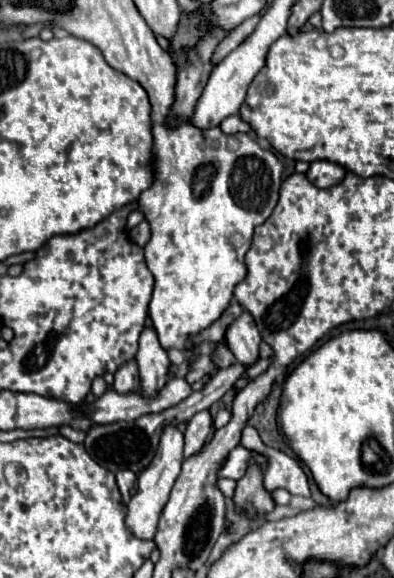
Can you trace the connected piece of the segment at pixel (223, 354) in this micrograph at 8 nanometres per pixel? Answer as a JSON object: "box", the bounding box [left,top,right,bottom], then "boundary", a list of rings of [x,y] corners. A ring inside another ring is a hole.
{"box":[215,344,235,368],"boundary":[[[221,344],[221,346],[217,348],[217,352],[215,352],[215,364],[217,364],[219,368],[227,368],[229,364],[235,364],[235,356],[229,352],[227,344]]]}

